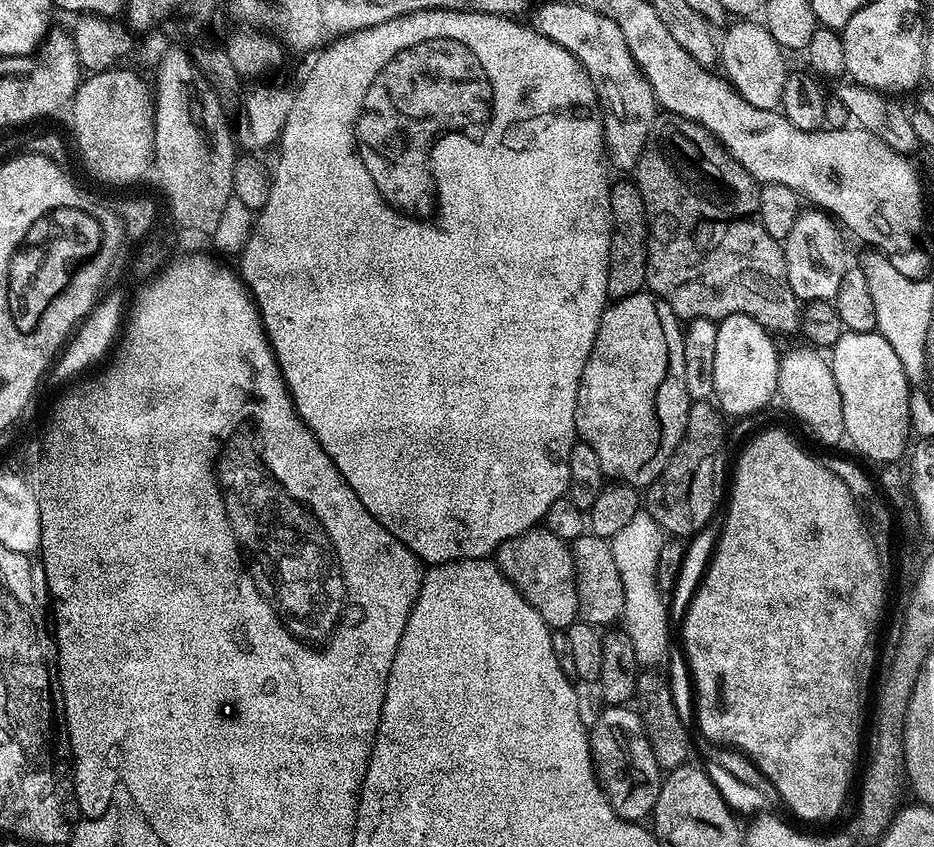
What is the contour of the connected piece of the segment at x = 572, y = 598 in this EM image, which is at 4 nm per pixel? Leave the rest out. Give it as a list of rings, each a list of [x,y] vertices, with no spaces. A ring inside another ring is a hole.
[[[537,526],[499,544],[494,553],[494,562],[500,567],[500,573],[520,591],[522,598],[538,610],[542,622],[549,629],[567,630],[577,623],[580,611],[576,575],[572,550],[565,541],[550,534],[547,528]]]

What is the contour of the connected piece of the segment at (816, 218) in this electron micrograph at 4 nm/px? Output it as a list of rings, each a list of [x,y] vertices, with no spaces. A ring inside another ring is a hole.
[[[823,210],[801,211],[798,222],[794,222],[794,230],[790,230],[790,234],[782,241],[790,290],[796,295],[797,300],[801,302],[835,301],[838,285],[842,282],[842,274],[846,274],[850,266],[848,248],[844,245],[843,235],[845,236],[845,233],[841,225],[827,212]]]

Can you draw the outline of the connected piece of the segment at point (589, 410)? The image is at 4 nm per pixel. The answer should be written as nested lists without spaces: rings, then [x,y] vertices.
[[[641,290],[605,307],[576,399],[576,435],[598,454],[605,477],[644,490],[664,473],[688,417],[683,349],[681,321],[651,292]]]

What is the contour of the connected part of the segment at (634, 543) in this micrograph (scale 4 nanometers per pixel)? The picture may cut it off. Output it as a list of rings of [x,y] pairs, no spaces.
[[[641,510],[636,512],[634,518],[630,518],[629,524],[618,530],[618,534],[610,540],[624,591],[622,628],[627,632],[630,642],[634,642],[636,660],[642,666],[654,666],[652,664],[659,660],[661,652],[668,648],[670,613],[665,601],[660,601],[662,592],[656,584],[658,554],[665,539],[666,534],[658,526],[658,522],[650,518],[647,510]]]

